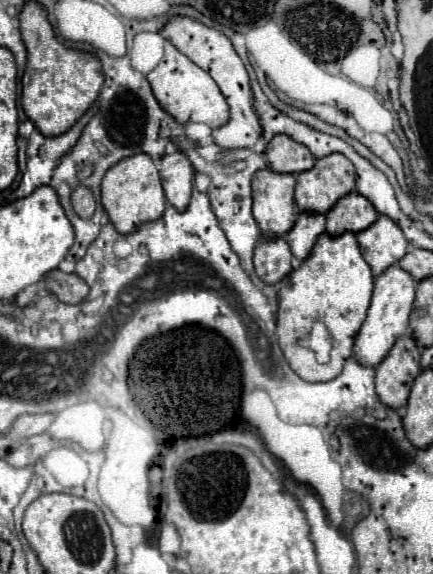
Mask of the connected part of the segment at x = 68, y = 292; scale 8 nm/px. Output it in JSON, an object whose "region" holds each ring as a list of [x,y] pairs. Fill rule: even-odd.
{"region":[[[53,270],[45,276],[45,286],[49,292],[55,292],[65,304],[79,304],[87,298],[89,286],[77,274],[65,274],[61,270]]]}

